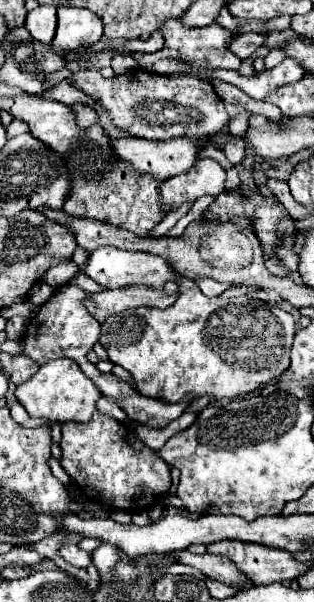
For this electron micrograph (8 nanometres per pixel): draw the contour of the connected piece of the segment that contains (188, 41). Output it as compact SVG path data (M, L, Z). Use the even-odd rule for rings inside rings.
M167 19L161 23L159 31L163 33L165 37L165 47L157 53L151 53L151 55L141 55L141 53L133 53L133 57L145 67L145 65L151 65L155 63L157 59L165 59L165 57L173 57L173 59L187 59L187 61L193 61L193 63L201 63L201 65L207 65L207 67L215 67L215 69L239 69L241 61L229 53L229 49L225 49L225 41L229 41L229 37L233 35L231 31L227 29L221 29L219 25L211 23L207 27L187 27L183 25L181 19Z

